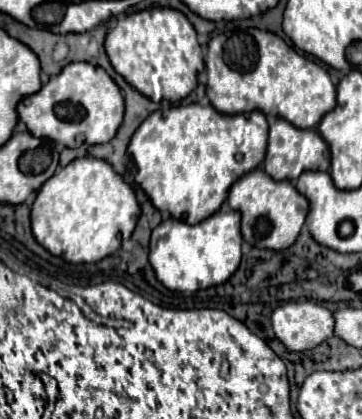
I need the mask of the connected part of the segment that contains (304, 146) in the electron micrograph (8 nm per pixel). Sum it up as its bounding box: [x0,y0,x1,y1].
[265,119,331,181]

